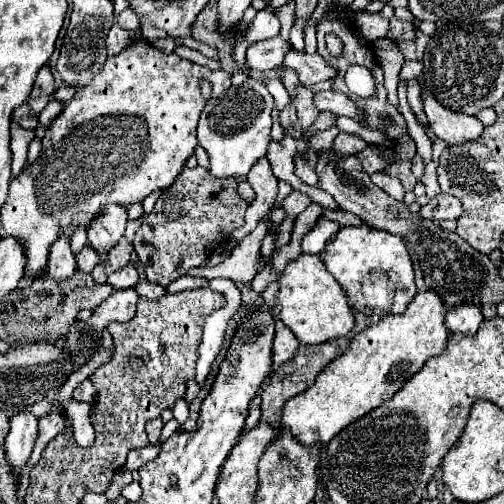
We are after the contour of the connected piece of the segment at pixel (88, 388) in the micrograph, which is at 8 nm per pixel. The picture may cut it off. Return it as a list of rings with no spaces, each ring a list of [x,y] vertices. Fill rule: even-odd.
[[[83,380],[83,382],[75,388],[73,398],[75,398],[75,400],[81,400],[81,402],[95,404],[95,386],[93,386],[89,380]]]

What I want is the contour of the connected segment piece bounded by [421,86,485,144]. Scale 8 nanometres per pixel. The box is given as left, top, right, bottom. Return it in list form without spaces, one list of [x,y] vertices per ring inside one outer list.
[[[425,86],[421,92],[421,98],[423,98],[423,112],[437,138],[445,140],[447,144],[459,144],[481,136],[485,126],[475,116],[453,112],[441,106]]]

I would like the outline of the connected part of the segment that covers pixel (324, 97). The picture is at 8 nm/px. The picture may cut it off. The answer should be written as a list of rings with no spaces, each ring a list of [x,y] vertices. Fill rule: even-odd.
[[[327,90],[327,92],[317,92],[315,94],[315,106],[319,110],[327,110],[327,112],[333,112],[337,116],[347,116],[347,118],[353,118],[357,122],[363,124],[365,120],[365,114],[363,110],[343,92],[335,92],[335,90]]]

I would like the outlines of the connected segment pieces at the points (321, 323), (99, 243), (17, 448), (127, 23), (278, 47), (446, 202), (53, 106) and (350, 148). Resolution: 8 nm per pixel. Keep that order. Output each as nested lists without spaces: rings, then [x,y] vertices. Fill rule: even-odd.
[[[301,254],[285,268],[285,272],[279,276],[277,298],[281,302],[279,318],[305,346],[323,344],[341,338],[349,334],[355,326],[355,314],[347,304],[347,296],[343,288],[333,278],[333,274],[325,268],[323,260],[315,254]]]
[[[105,204],[99,216],[95,216],[87,228],[89,244],[97,252],[111,250],[123,238],[127,220],[127,208],[119,204]]]
[[[19,410],[11,416],[11,430],[5,438],[5,454],[15,474],[27,464],[37,438],[37,418],[29,410]]]
[[[127,8],[117,16],[117,24],[125,30],[137,30],[139,28],[139,18],[131,8]]]
[[[281,36],[255,42],[247,48],[247,66],[257,72],[277,70],[283,64],[283,58],[289,50],[291,50],[291,44]]]
[[[437,194],[427,206],[421,208],[421,216],[427,220],[457,220],[461,216],[461,204],[451,194]]]
[[[51,100],[45,108],[43,108],[43,112],[39,114],[39,122],[43,124],[43,126],[49,126],[59,114],[61,114],[61,110],[63,110],[63,102],[59,102],[59,100]]]
[[[341,132],[333,142],[333,150],[341,152],[341,154],[359,154],[363,148],[367,148],[367,142],[361,140],[359,136],[347,134],[347,132]]]

